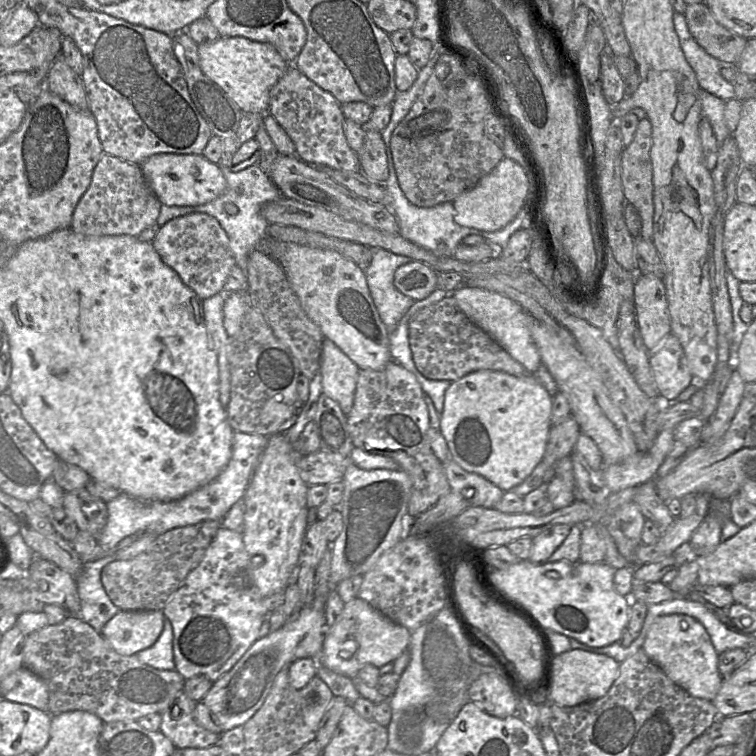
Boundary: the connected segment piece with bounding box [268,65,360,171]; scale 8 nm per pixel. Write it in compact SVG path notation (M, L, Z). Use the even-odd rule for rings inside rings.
M289 65L271 88L268 113L290 137L295 146L295 154L301 161L315 167L360 171L359 156L350 148L344 134L342 105L294 65Z

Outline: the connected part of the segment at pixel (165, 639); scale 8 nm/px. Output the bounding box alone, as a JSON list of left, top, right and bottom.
[136,617,176,670]

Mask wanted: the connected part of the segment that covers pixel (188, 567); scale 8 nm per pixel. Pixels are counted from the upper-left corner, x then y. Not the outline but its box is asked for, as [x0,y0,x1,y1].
[101,520,221,611]

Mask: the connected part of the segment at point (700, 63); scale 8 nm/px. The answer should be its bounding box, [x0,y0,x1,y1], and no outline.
[673,11,735,102]

